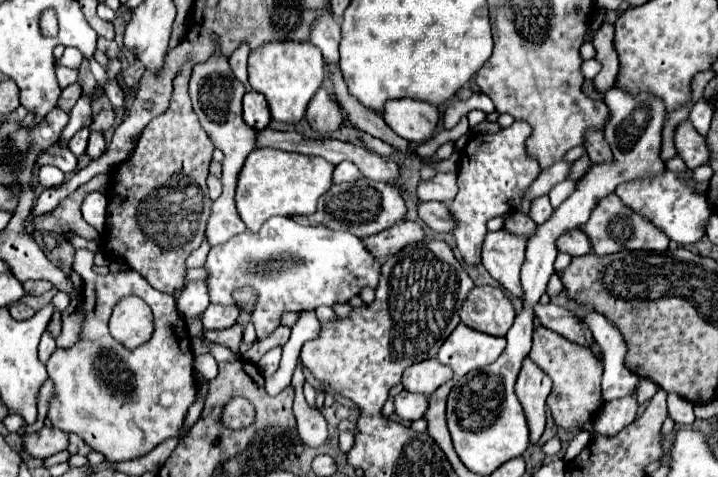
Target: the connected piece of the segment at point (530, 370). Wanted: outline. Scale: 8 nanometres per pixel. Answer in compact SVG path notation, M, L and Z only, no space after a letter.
M526 356L516 382L516 396L526 412L530 438L536 442L546 426L546 398L550 394L552 380Z

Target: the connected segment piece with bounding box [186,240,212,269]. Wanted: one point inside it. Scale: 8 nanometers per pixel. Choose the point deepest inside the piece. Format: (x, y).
(198, 257)

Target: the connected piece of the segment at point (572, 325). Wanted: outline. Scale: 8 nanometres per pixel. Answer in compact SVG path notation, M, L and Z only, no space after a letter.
M536 304L534 306L534 318L544 326L544 328L550 328L554 332L558 332L560 336L568 338L568 340L574 340L578 344L592 344L592 332L590 328L580 320L576 318L572 312L568 312L566 308L560 308L556 304Z

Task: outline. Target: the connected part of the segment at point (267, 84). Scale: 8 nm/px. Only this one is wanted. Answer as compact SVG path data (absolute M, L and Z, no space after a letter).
M268 42L250 52L248 82L256 92L262 92L270 104L272 120L298 124L306 112L308 102L320 88L326 76L320 50L310 42Z

